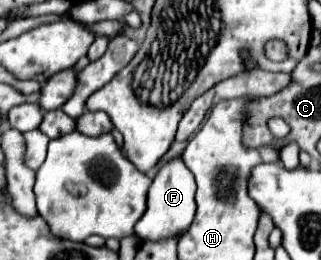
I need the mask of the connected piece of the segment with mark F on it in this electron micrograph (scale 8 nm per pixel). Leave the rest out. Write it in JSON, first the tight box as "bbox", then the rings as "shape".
{"bbox":[136,156,196,240],"shape":[[[176,156],[170,162],[166,162],[158,170],[156,178],[152,180],[152,186],[148,190],[148,208],[144,216],[140,218],[140,222],[136,222],[136,234],[140,238],[160,240],[160,238],[168,238],[178,232],[186,232],[196,212],[194,194],[196,194],[196,182],[192,178],[192,172],[184,166],[182,158]]]}

